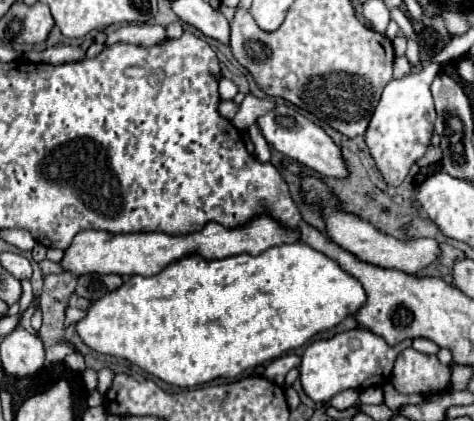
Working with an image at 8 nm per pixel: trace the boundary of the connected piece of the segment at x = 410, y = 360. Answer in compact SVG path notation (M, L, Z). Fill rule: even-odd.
M406 348L398 354L392 370L392 384L402 394L444 394L450 390L450 370L438 356Z

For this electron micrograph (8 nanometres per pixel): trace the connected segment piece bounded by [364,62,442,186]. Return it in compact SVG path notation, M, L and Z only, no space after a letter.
M431 62L418 72L406 74L404 78L392 78L384 86L384 92L372 114L364 138L380 172L384 174L386 184L390 186L398 186L406 178L410 166L420 156L424 156L426 148L430 146L430 138L434 132L434 118L436 118L430 86L441 70L440 64Z

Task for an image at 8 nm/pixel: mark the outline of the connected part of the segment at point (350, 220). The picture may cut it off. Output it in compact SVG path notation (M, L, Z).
M304 178L302 180L302 190L306 192L306 200L308 202L318 202L324 206L324 218L326 218L326 230L328 236L342 246L346 252L354 254L358 260L380 266L380 268L394 268L394 270L402 270L406 274L418 274L422 268L426 268L428 264L436 262L440 256L440 244L434 238L412 238L412 240L398 240L394 236L388 236L384 232L380 232L376 226L372 226L370 222L358 218L356 214L350 212L342 212L336 208L336 200L330 196L328 188L318 180L318 178Z

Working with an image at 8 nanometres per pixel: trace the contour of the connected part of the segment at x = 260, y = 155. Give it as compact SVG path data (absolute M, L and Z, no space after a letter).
M250 126L250 138L254 142L254 156L258 162L268 162L270 160L270 146L268 142L258 134L258 126Z

